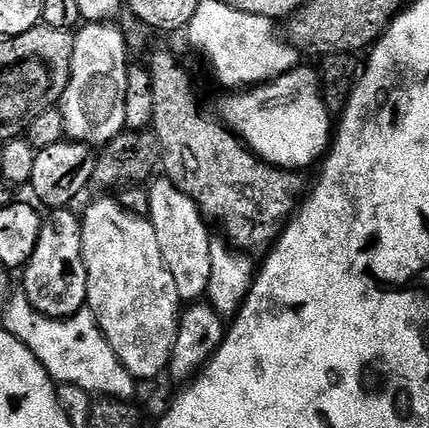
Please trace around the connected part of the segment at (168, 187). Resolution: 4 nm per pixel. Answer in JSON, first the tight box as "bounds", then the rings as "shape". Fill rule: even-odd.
{"bounds":[146,177,213,304],"shape":[[[157,177],[147,189],[149,212],[146,217],[152,223],[154,236],[158,236],[162,260],[166,268],[170,268],[170,276],[174,276],[181,303],[195,304],[207,295],[210,284],[210,244],[213,235],[208,234],[209,223],[196,202],[190,200],[190,196],[186,196],[186,192],[182,192],[169,178]]]}

